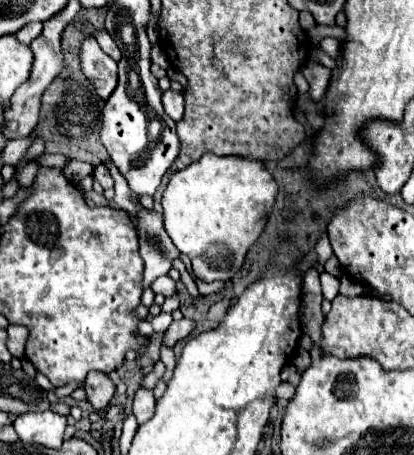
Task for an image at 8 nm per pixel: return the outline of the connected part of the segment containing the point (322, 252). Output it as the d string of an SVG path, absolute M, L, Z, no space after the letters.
M325 233L319 239L315 246L315 251L317 253L317 261L324 265L325 262L332 256L333 250L328 238L328 235Z

